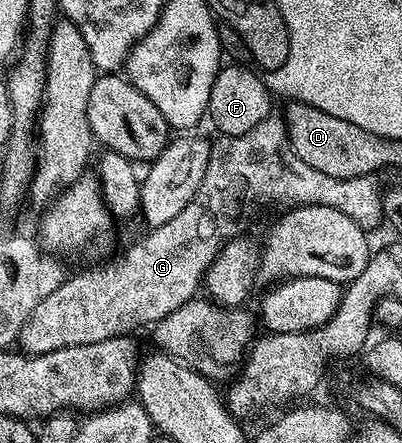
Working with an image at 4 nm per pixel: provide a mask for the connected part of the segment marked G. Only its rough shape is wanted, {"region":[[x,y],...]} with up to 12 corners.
{"region":[[282,116],[220,136],[197,195],[45,295],[38,355],[154,326],[200,292],[255,204],[371,231],[379,177],[301,163]]}

